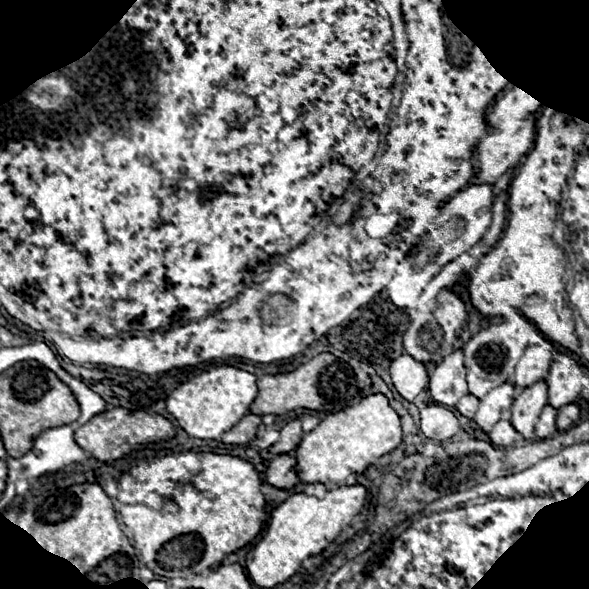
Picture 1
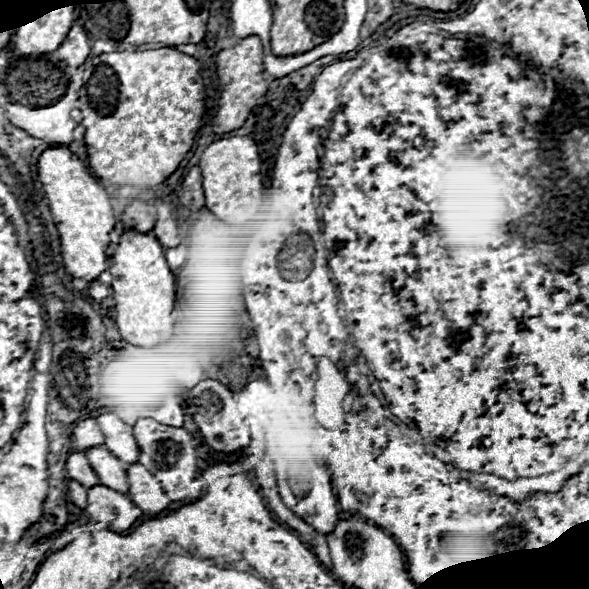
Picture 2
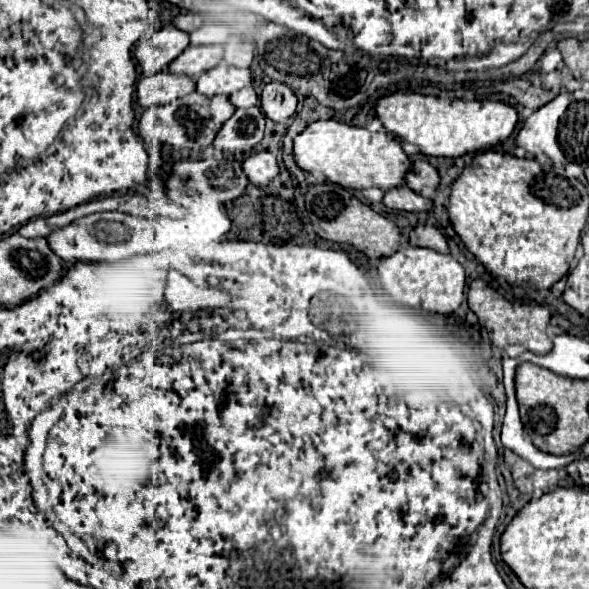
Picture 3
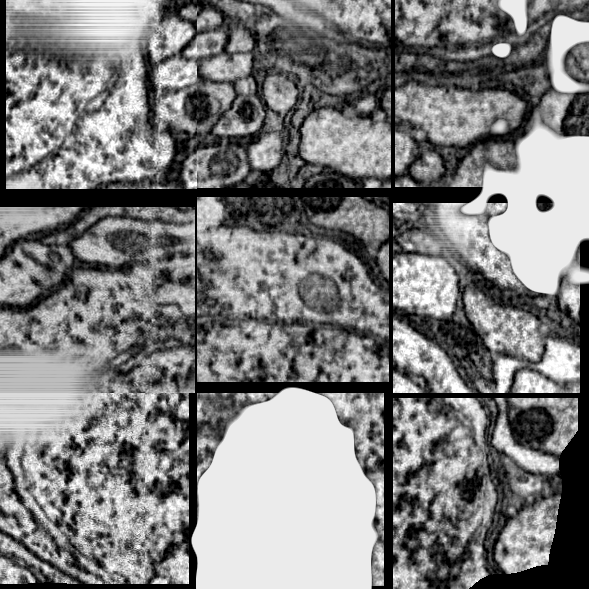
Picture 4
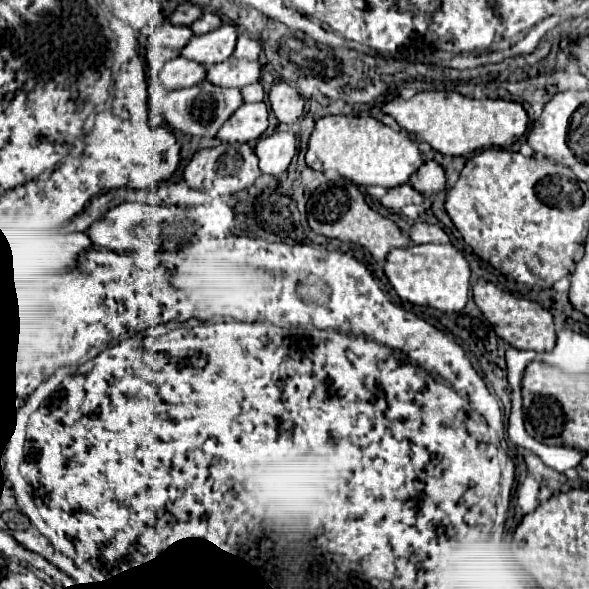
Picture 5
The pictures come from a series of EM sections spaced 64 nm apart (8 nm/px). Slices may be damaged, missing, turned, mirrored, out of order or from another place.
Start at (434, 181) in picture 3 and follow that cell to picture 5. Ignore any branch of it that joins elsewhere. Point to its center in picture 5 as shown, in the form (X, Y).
(430, 179)

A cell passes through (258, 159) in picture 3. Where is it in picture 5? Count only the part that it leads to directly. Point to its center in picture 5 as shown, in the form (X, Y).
(274, 152)

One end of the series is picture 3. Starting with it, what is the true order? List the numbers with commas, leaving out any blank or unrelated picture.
3, 2, 4, 1, 5

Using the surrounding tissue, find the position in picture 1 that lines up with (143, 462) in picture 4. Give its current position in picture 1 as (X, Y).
(274, 70)

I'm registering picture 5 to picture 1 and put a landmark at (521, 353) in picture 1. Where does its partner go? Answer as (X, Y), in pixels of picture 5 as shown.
(175, 93)

